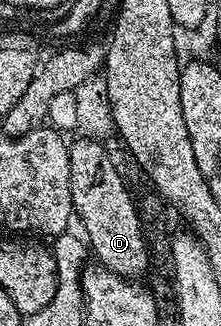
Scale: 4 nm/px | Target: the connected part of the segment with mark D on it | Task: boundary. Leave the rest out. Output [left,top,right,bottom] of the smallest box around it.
[69,137,149,280]

